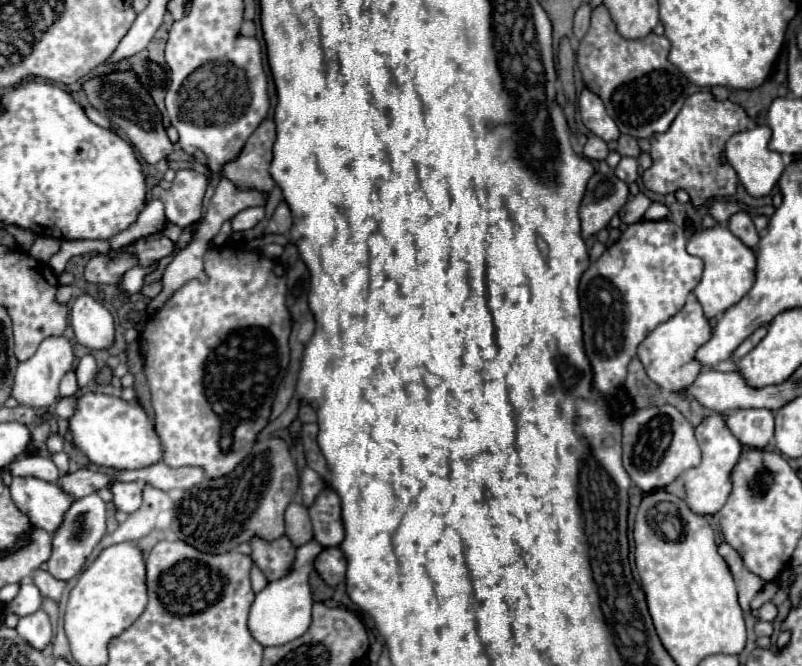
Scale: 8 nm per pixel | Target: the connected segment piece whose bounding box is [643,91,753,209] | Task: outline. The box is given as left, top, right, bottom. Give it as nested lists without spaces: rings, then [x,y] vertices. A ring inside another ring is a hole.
[[[709,91],[691,95],[671,127],[651,137],[653,165],[643,173],[647,189],[667,195],[677,189],[685,189],[691,197],[691,205],[701,209],[713,197],[731,197],[737,191],[737,173],[725,157],[725,143],[733,133],[749,129],[753,123],[747,113],[731,101],[715,101]]]

